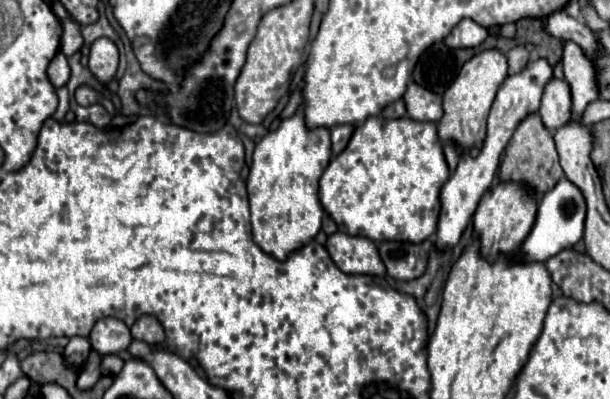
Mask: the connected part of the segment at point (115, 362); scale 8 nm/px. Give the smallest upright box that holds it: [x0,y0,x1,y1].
[100,354,124,376]

